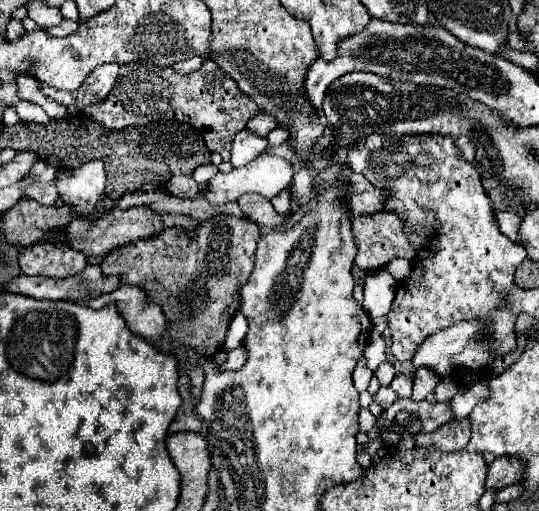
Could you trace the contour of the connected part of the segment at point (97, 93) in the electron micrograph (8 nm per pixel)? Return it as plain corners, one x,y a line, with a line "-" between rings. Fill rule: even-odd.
103,64
95,72
91,72
91,76
87,76
87,82
83,82
77,92
53,90
45,82
39,82
39,90
63,106
75,104
77,108
83,108
87,104
105,100
105,96
111,92
111,88
117,80
117,74
119,74
119,64

